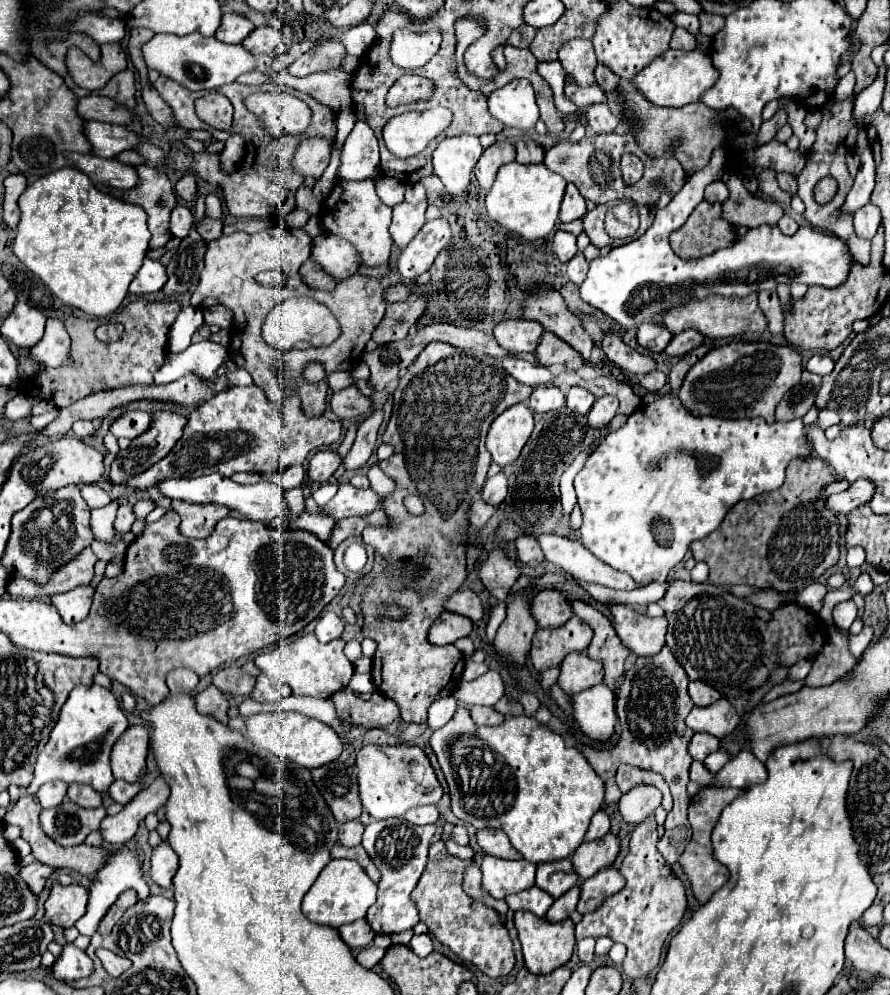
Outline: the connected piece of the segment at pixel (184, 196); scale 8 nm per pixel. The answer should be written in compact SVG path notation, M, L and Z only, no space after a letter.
M186 174L182 176L178 182L176 182L176 196L184 202L192 202L196 200L196 194L198 194L198 186L196 186L196 178L192 174Z

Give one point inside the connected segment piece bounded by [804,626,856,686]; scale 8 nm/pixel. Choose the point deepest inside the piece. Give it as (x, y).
(834, 661)

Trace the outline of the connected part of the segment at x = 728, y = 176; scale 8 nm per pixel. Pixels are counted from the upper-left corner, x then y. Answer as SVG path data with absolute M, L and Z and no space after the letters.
M726 172L722 180L726 182L730 196L722 202L722 218L730 224L748 224L748 228L760 226L760 224L776 224L780 216L784 214L782 206L778 202L764 202L754 198L746 188L740 176L734 176L740 172Z

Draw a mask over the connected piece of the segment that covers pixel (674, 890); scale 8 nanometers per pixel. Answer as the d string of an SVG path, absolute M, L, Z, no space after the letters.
M650 816L632 832L630 850L620 868L620 874L626 878L626 886L608 898L598 910L584 914L582 922L576 926L576 940L610 936L614 942L622 942L628 948L624 974L630 978L646 976L658 966L662 946L670 932L682 922L688 906L684 882L666 864L656 844L658 834L654 834L654 816Z

